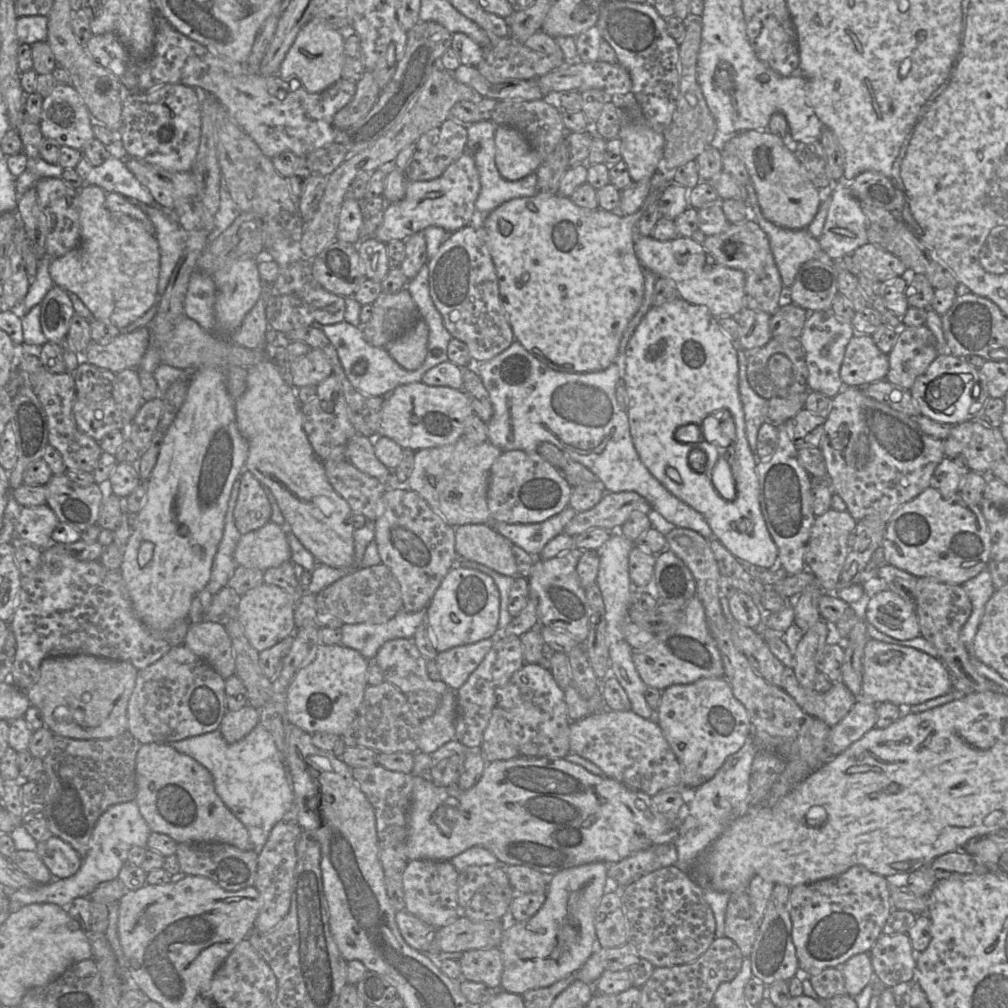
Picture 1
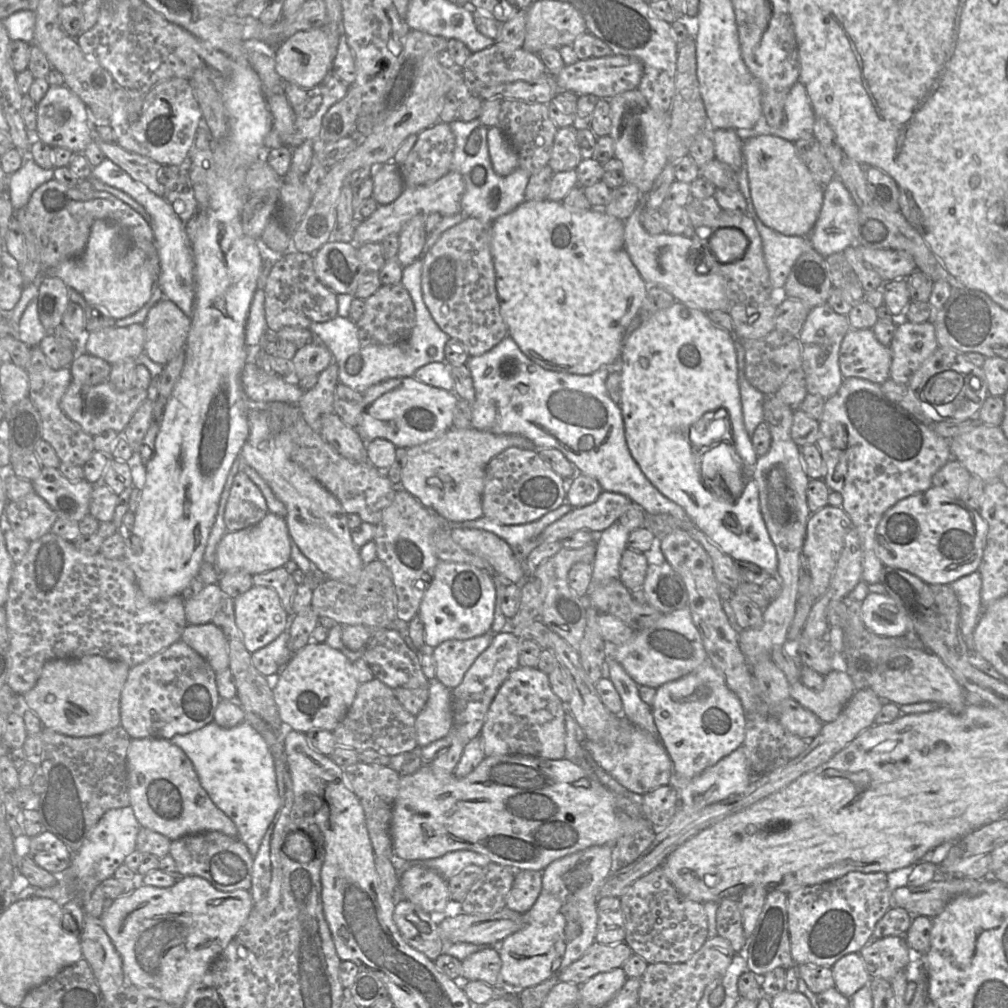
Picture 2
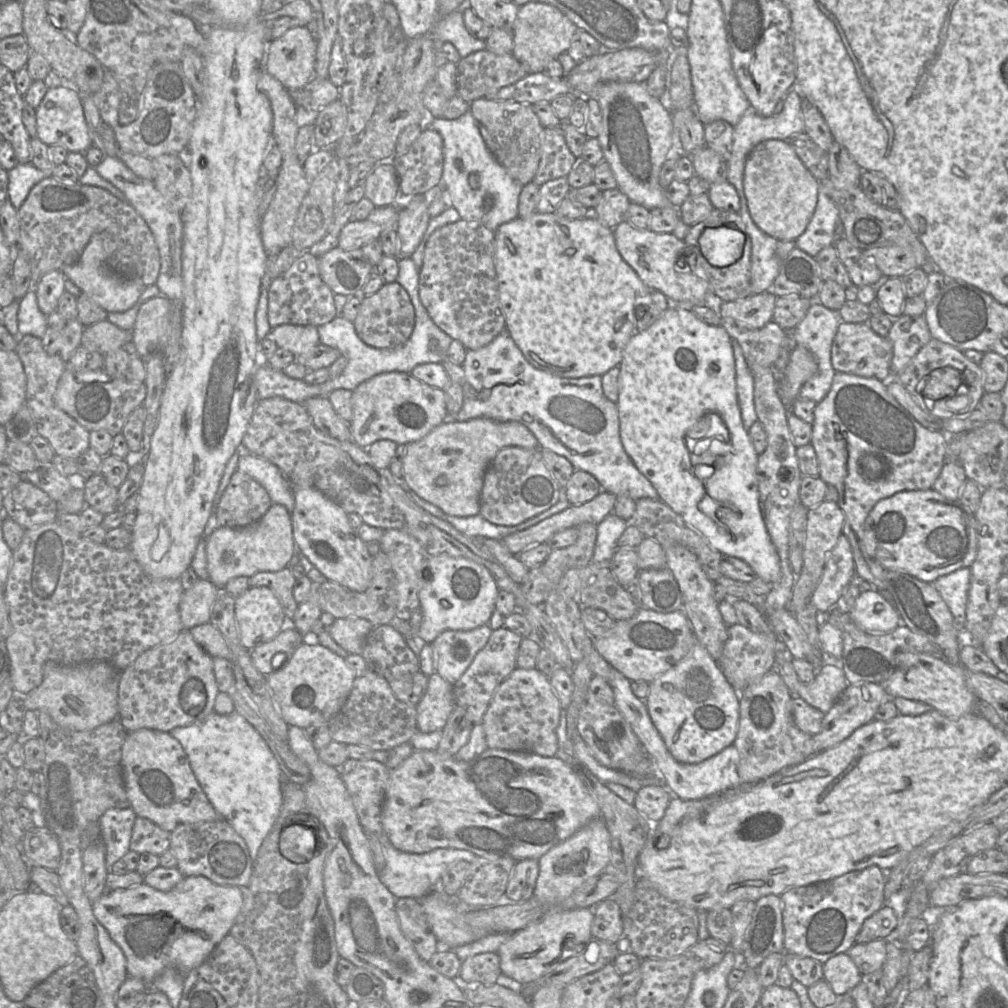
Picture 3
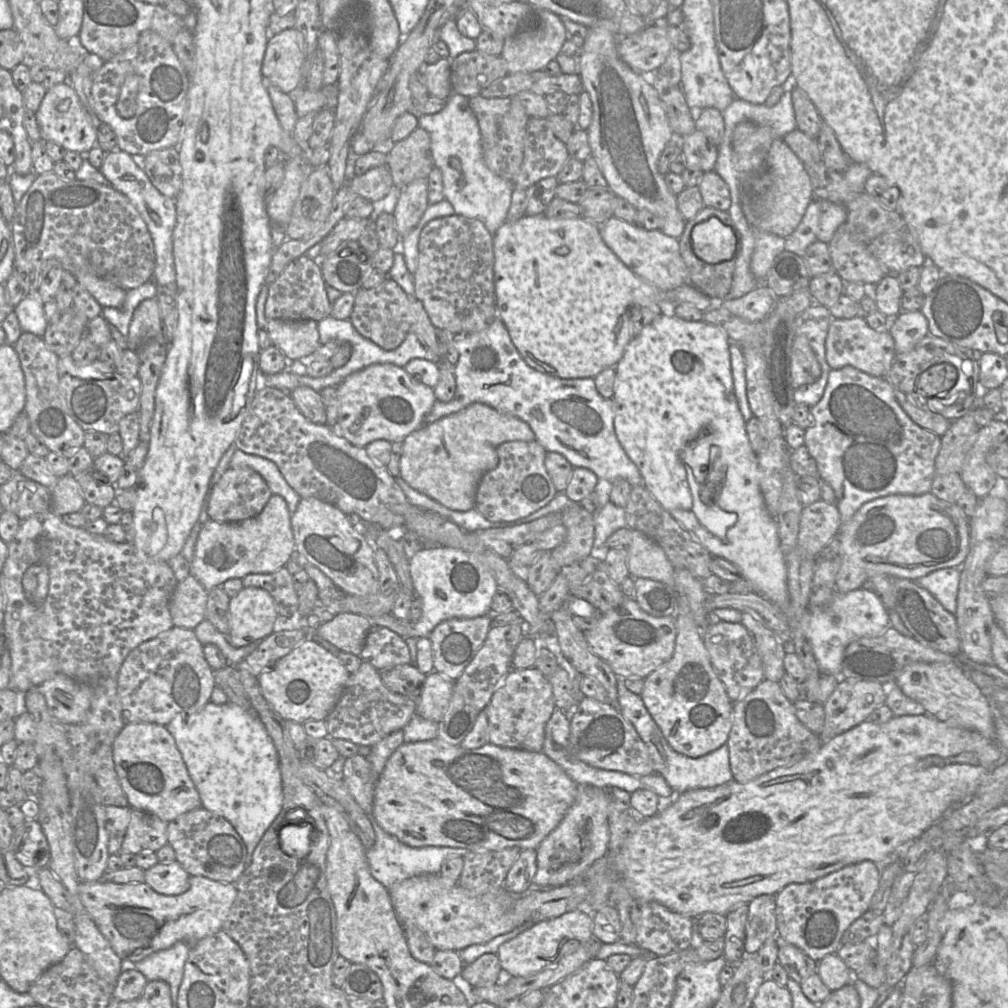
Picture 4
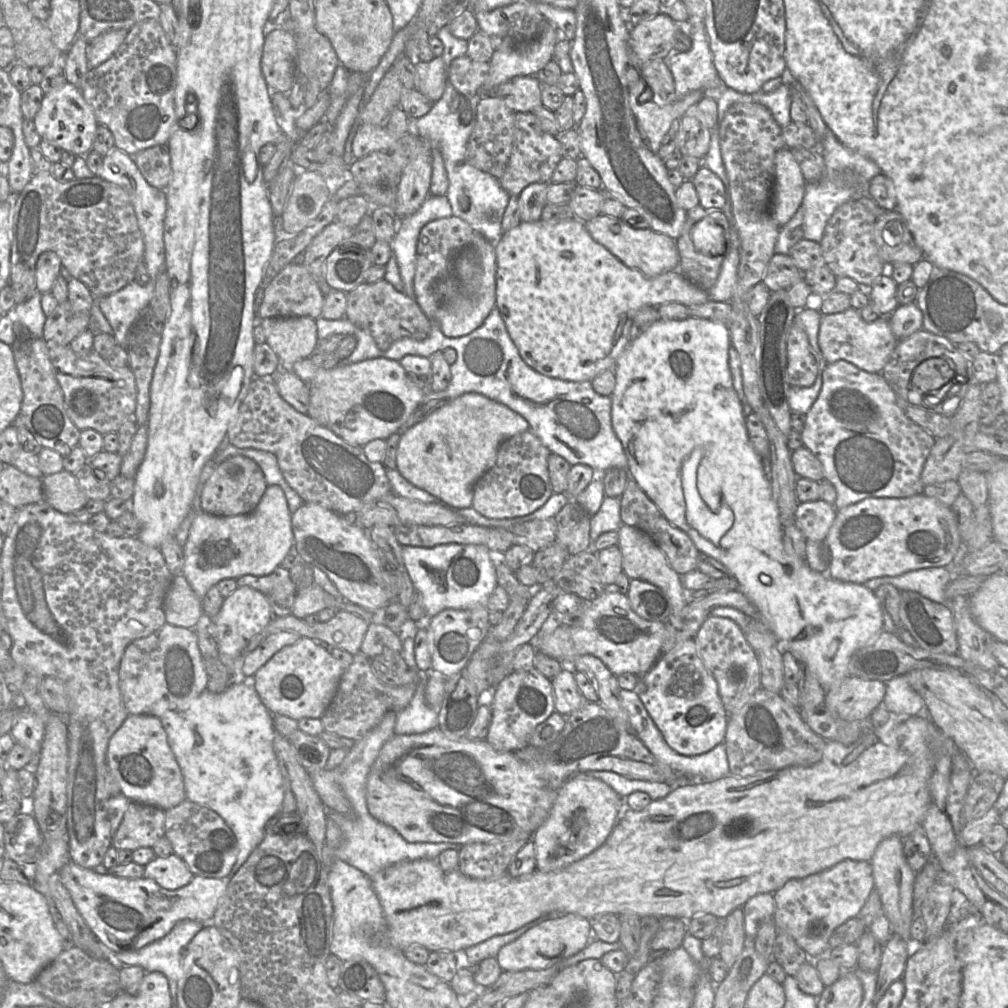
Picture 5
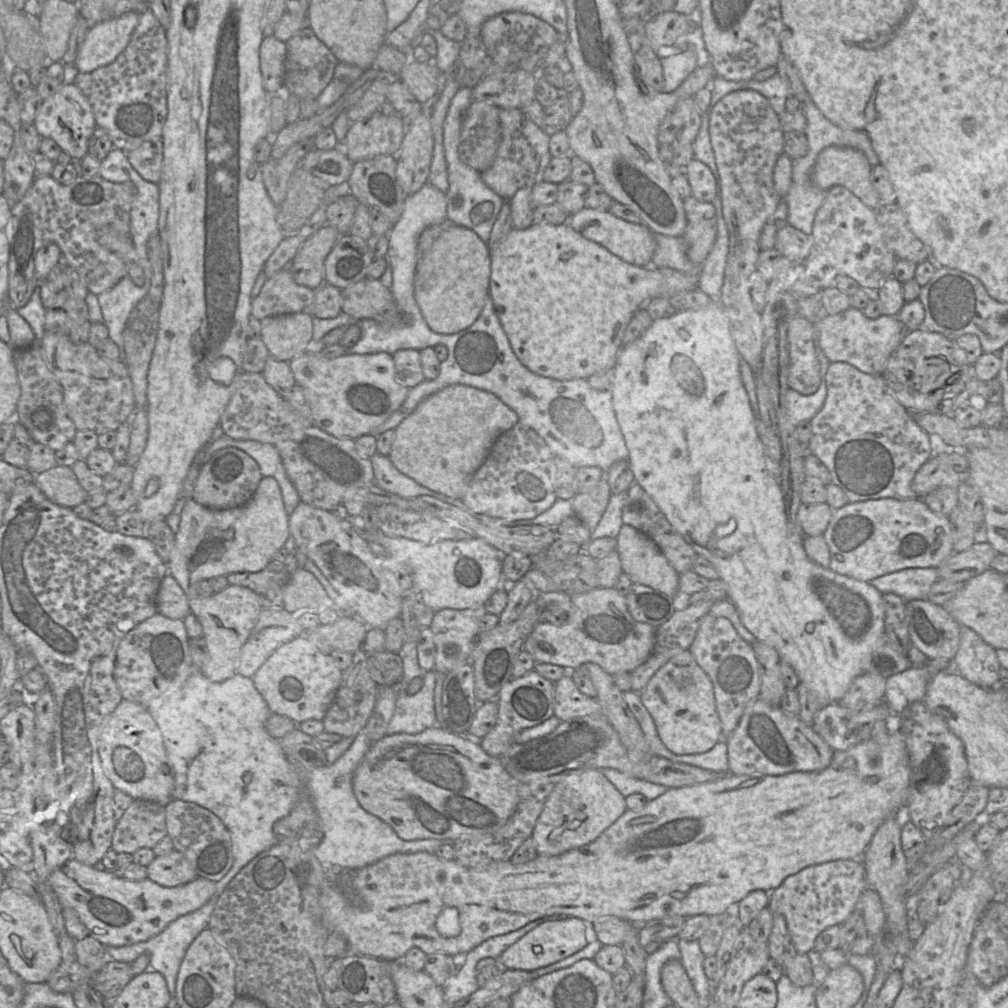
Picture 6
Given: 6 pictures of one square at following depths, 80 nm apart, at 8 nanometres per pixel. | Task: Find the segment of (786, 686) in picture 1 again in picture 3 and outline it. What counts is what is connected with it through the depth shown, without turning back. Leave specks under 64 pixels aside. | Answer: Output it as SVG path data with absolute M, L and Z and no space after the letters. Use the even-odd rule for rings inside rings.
M823 665L813 681L801 682L796 696L826 714L847 686L843 668Z

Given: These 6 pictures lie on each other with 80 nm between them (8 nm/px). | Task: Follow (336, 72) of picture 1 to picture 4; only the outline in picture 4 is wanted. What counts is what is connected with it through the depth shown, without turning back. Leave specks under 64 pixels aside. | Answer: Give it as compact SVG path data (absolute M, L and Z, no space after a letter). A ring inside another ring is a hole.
M296 28L285 29L269 37L262 75L281 91L291 93L302 84L305 59L306 48L302 33Z

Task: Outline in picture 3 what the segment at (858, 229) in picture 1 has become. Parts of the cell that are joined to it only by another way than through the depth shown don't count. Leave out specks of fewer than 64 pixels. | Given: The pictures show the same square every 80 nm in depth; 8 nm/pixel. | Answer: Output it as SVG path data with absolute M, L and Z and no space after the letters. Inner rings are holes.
M819 191L817 205L805 231L795 240L795 246L815 256L823 248L836 242L840 213L833 200Z

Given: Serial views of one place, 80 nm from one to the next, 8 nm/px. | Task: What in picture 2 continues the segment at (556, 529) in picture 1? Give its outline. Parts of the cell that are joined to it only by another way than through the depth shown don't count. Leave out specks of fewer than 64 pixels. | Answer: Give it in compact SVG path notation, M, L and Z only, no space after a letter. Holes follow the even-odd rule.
M564 503L559 508L547 513L536 521L518 525L505 525L485 516L464 522L451 522L436 512L433 516L439 520L439 523L449 523L451 529L478 528L493 532L510 545L515 557L521 562L527 558L535 547L540 545L537 538L543 530L569 513L572 509L573 507L571 505Z

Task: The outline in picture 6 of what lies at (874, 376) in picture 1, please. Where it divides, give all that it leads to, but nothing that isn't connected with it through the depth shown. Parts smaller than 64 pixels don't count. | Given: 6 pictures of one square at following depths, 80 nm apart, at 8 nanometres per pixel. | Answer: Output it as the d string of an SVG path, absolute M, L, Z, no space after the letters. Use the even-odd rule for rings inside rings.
M849 307L837 314L825 315L813 323L816 340L827 359L845 359L862 370L874 370L880 374L886 359L907 331L897 315L882 314L870 319L855 307Z

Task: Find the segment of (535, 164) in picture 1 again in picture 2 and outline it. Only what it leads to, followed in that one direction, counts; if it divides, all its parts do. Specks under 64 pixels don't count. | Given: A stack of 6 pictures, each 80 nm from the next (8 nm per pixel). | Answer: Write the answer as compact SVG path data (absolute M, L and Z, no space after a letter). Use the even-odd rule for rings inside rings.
M488 128L487 142L492 166L498 175L508 176L518 168L518 154L499 128Z

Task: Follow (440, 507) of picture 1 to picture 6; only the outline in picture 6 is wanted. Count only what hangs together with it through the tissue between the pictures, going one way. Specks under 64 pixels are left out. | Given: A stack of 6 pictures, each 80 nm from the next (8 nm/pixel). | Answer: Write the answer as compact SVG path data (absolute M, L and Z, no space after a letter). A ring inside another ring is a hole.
M463 384L447 386L423 399L415 410L395 428L389 458L394 466L407 477L425 488L462 500L475 473L487 459L499 436L520 421L516 412L497 396Z

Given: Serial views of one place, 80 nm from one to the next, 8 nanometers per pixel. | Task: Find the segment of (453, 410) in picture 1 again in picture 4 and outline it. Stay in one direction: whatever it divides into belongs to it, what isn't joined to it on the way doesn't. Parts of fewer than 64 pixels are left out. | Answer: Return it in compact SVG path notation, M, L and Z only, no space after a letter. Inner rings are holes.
M390 363L372 364L349 375L338 387L340 400L339 418L336 431L339 435L357 447L366 447L369 443L383 439L389 442L401 441L424 425L424 419L436 402L433 388L413 380L404 368Z

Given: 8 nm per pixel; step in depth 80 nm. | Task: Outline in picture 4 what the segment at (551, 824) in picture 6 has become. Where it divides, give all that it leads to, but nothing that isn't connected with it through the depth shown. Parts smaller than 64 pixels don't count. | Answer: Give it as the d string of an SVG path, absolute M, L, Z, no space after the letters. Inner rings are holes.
M577 785L573 804L565 813L559 825L540 843L536 849L537 871L534 888L546 889L567 885L582 880L585 872L608 852L609 791L590 785Z

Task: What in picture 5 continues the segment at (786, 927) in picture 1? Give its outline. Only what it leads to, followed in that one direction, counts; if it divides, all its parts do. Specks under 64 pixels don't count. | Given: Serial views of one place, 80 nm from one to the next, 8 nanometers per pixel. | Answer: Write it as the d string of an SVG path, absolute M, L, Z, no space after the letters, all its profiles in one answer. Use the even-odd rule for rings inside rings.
M757 894L748 899L741 908L744 915L744 929L746 937L754 939L759 926L764 921L769 921L773 918L775 911L773 894Z

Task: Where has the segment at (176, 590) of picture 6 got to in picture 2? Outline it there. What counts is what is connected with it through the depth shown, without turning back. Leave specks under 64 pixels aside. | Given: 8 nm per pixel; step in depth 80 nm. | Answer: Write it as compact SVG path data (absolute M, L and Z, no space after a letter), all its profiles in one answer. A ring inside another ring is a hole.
M211 583L205 584L203 589L193 598L185 600L184 609L188 624L212 622L223 594L226 593L218 583Z

